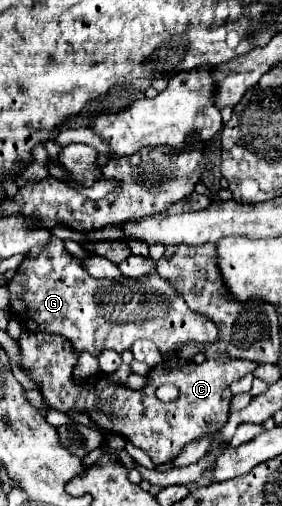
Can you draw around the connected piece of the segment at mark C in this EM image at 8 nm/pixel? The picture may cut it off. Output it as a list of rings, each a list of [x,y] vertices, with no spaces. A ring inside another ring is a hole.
[[[24,332],[18,344],[22,350],[22,366],[30,370],[30,378],[42,386],[42,396],[52,408],[58,408],[62,412],[70,408],[78,412],[88,412],[96,424],[126,436],[134,446],[142,448],[154,464],[172,462],[188,442],[216,434],[228,420],[228,410],[232,402],[230,384],[238,382],[244,374],[256,368],[256,364],[250,360],[216,358],[196,364],[184,358],[166,358],[166,362],[160,362],[150,370],[146,386],[136,392],[126,388],[124,384],[106,382],[106,378],[72,382],[76,356],[72,344],[60,334]],[[164,382],[174,382],[174,386],[178,386],[180,390],[178,400],[172,404],[164,404],[156,398],[156,388]]]

